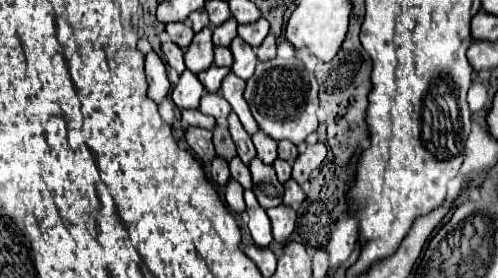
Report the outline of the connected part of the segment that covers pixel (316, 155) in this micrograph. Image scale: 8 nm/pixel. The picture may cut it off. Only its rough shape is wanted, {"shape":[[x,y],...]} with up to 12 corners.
{"shape":[[325,144],[307,146],[293,162],[293,180],[303,184],[323,164]]}

